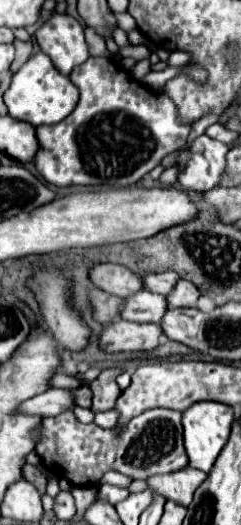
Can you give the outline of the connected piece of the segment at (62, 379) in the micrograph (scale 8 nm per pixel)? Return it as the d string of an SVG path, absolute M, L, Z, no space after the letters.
M57 373L51 379L51 386L54 388L70 389L80 387L81 383L77 379L66 374Z

